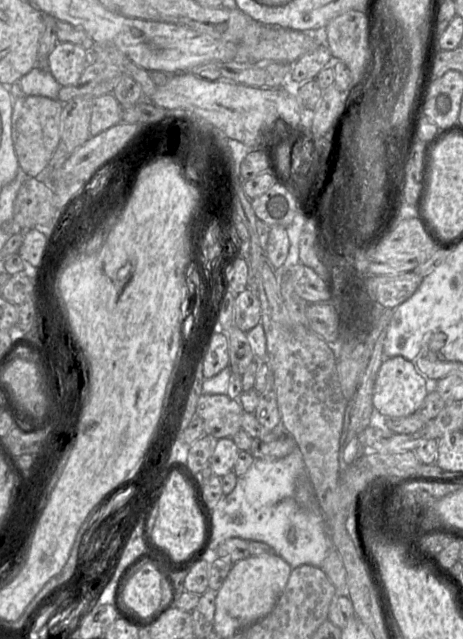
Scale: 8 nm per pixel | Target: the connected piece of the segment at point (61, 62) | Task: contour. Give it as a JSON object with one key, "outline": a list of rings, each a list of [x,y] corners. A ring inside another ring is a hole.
{"outline":[[[58,42],[49,54],[50,72],[61,86],[75,84],[90,63],[90,52],[70,42]]]}

